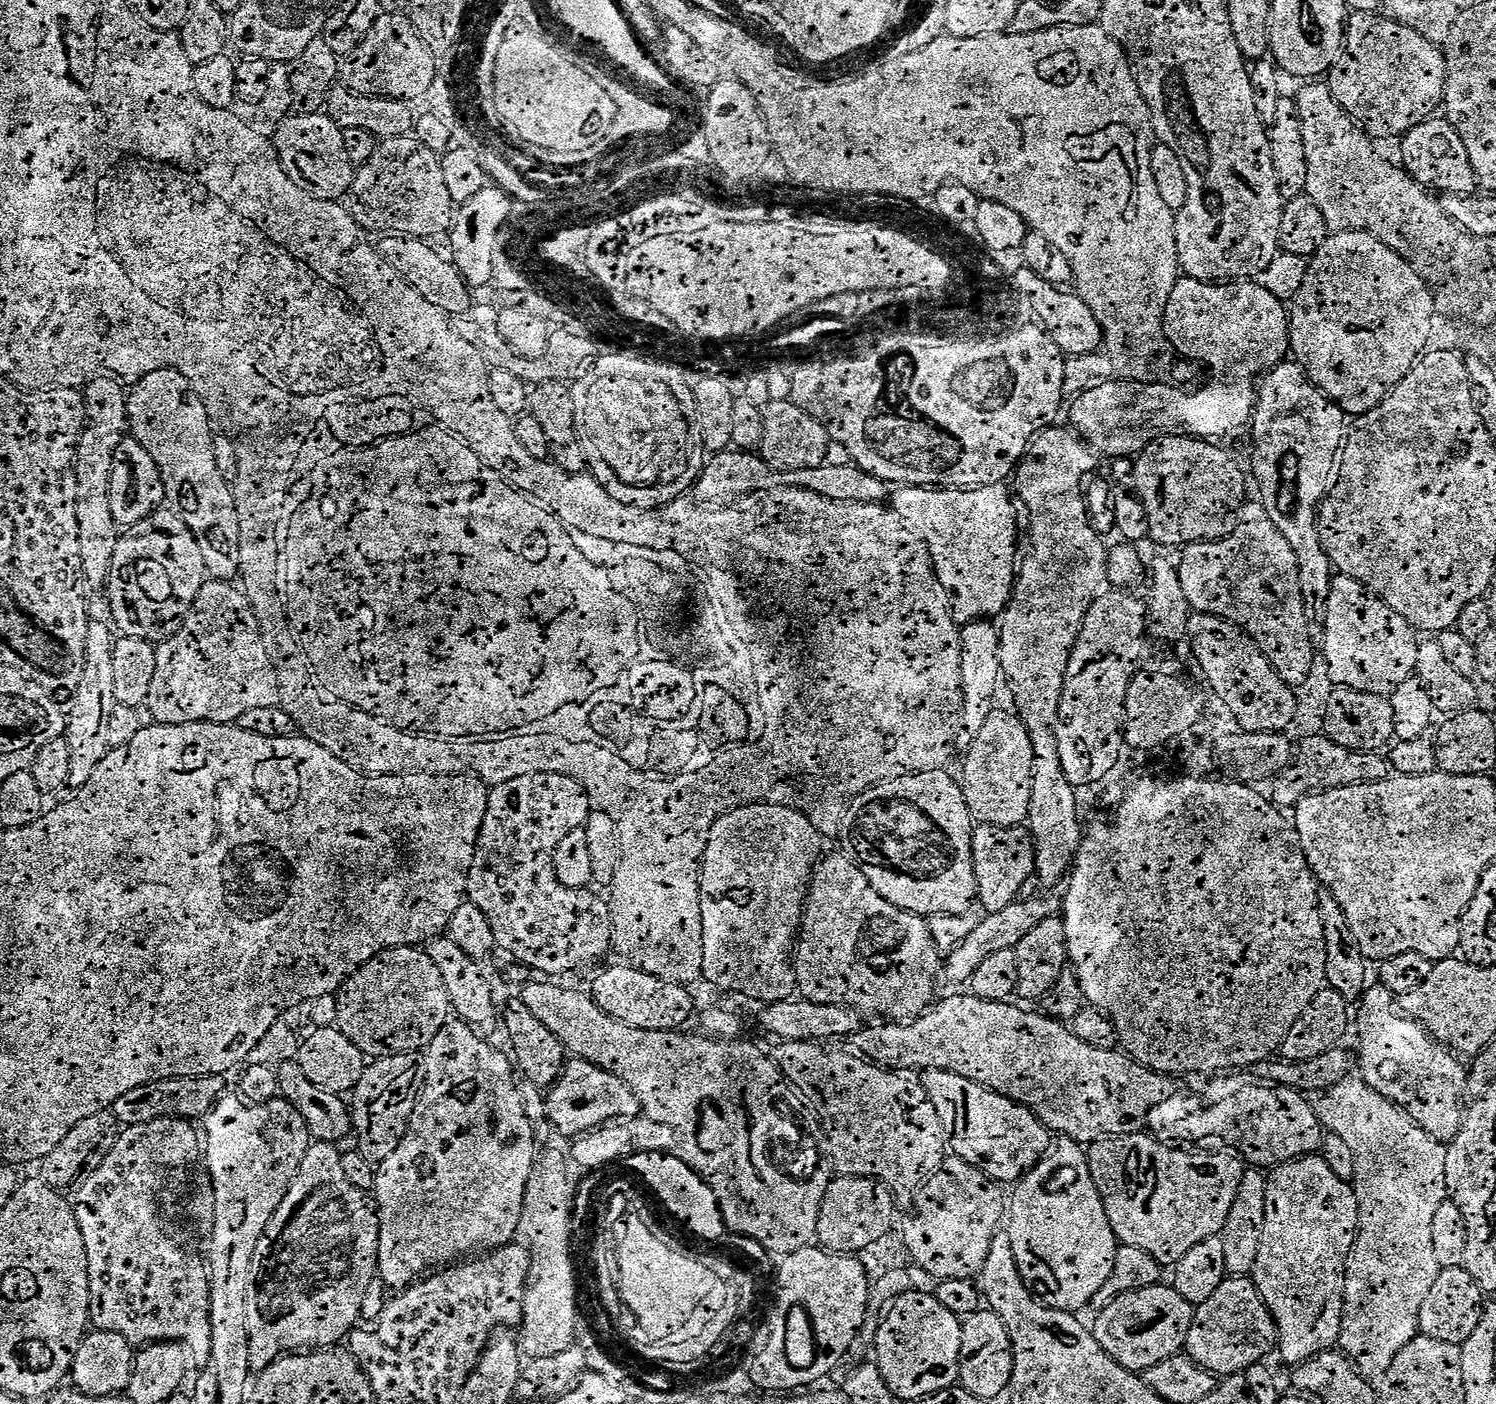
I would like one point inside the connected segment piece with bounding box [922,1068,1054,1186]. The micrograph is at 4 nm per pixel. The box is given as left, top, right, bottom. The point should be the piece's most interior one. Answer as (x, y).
(1004, 1139)

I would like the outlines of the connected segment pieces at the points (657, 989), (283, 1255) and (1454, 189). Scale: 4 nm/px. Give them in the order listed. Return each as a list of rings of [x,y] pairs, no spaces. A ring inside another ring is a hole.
[[[616,962],[613,968],[604,968],[592,980],[590,995],[594,1003],[610,1018],[630,1026],[634,1030],[650,1030],[651,1032],[674,1032],[685,1027],[684,1023],[692,1016],[692,996],[687,987],[682,984],[671,984],[659,980],[657,976],[646,974],[640,968],[633,968],[630,964]]]
[[[321,1140],[309,1143],[306,1158],[302,1158],[302,1166],[298,1166],[298,1174],[293,1178],[288,1188],[286,1198],[282,1198],[282,1206],[276,1211],[275,1226],[267,1228],[258,1242],[258,1250],[254,1250],[252,1263],[252,1281],[250,1294],[246,1298],[248,1304],[248,1328],[250,1330],[250,1362],[253,1369],[269,1368],[274,1361],[289,1354],[300,1354],[305,1350],[328,1350],[340,1339],[347,1337],[357,1327],[356,1319],[364,1308],[364,1299],[372,1288],[372,1279],[377,1279],[378,1246],[380,1245],[380,1213],[369,1193],[363,1192],[346,1178],[341,1149],[334,1144],[327,1144]]]
[[[1433,118],[1414,126],[1414,130],[1406,133],[1399,144],[1399,163],[1408,175],[1429,192],[1446,196],[1471,196],[1477,191],[1474,166],[1470,166],[1470,154],[1466,154],[1466,146],[1462,143],[1462,138],[1458,138],[1458,130],[1450,126],[1447,118]]]

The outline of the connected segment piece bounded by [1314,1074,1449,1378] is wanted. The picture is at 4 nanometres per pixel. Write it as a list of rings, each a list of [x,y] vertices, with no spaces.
[[[1356,1074],[1345,1076],[1342,1082],[1338,1082],[1332,1088],[1327,1089],[1315,1101],[1314,1107],[1316,1116],[1320,1119],[1321,1128],[1327,1130],[1329,1133],[1338,1135],[1338,1137],[1346,1142],[1346,1146],[1350,1148],[1350,1152],[1353,1155],[1354,1187],[1356,1189],[1356,1197],[1358,1198],[1358,1206],[1360,1207],[1360,1228],[1356,1232],[1356,1244],[1352,1247],[1352,1253],[1348,1256],[1344,1317],[1342,1318],[1339,1347],[1342,1349],[1344,1355],[1356,1365],[1356,1369],[1363,1376],[1380,1378],[1383,1377],[1384,1371],[1392,1365],[1394,1358],[1398,1358],[1400,1351],[1418,1335],[1422,1302],[1426,1302],[1427,1296],[1430,1295],[1430,1289],[1434,1287],[1434,1281],[1438,1279],[1438,1274],[1440,1273],[1441,1268],[1438,1266],[1434,1255],[1431,1233],[1434,1213],[1438,1211],[1438,1206],[1442,1206],[1444,1200],[1449,1199],[1448,1187],[1446,1186],[1446,1154],[1448,1150],[1441,1141],[1430,1138],[1430,1134],[1426,1134],[1426,1130],[1422,1130],[1422,1126],[1418,1126],[1418,1122],[1414,1122],[1414,1118],[1410,1118],[1410,1114],[1406,1114],[1394,1102],[1382,1098],[1382,1094],[1378,1094],[1364,1079]]]

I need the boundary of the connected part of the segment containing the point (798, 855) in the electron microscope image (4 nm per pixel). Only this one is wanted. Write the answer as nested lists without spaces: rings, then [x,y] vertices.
[[[747,804],[732,808],[710,830],[708,845],[704,851],[704,862],[700,865],[700,905],[702,906],[702,970],[703,979],[709,980],[724,992],[737,992],[748,1000],[762,1000],[764,1004],[777,1004],[793,999],[797,995],[794,953],[797,937],[800,935],[800,919],[804,916],[804,905],[808,898],[808,888],[812,884],[812,873],[822,859],[825,841],[820,831],[812,825],[804,813],[786,804]]]

